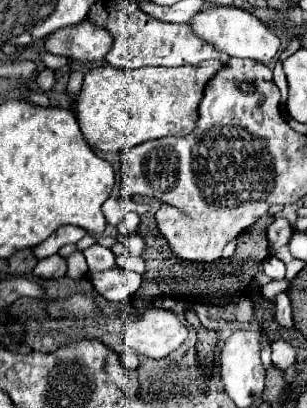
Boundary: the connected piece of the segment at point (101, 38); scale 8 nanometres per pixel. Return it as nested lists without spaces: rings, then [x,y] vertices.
[[[87,20],[79,22],[77,26],[55,30],[55,34],[45,38],[45,50],[49,54],[73,58],[79,62],[99,62],[105,58],[111,46],[111,34]]]

